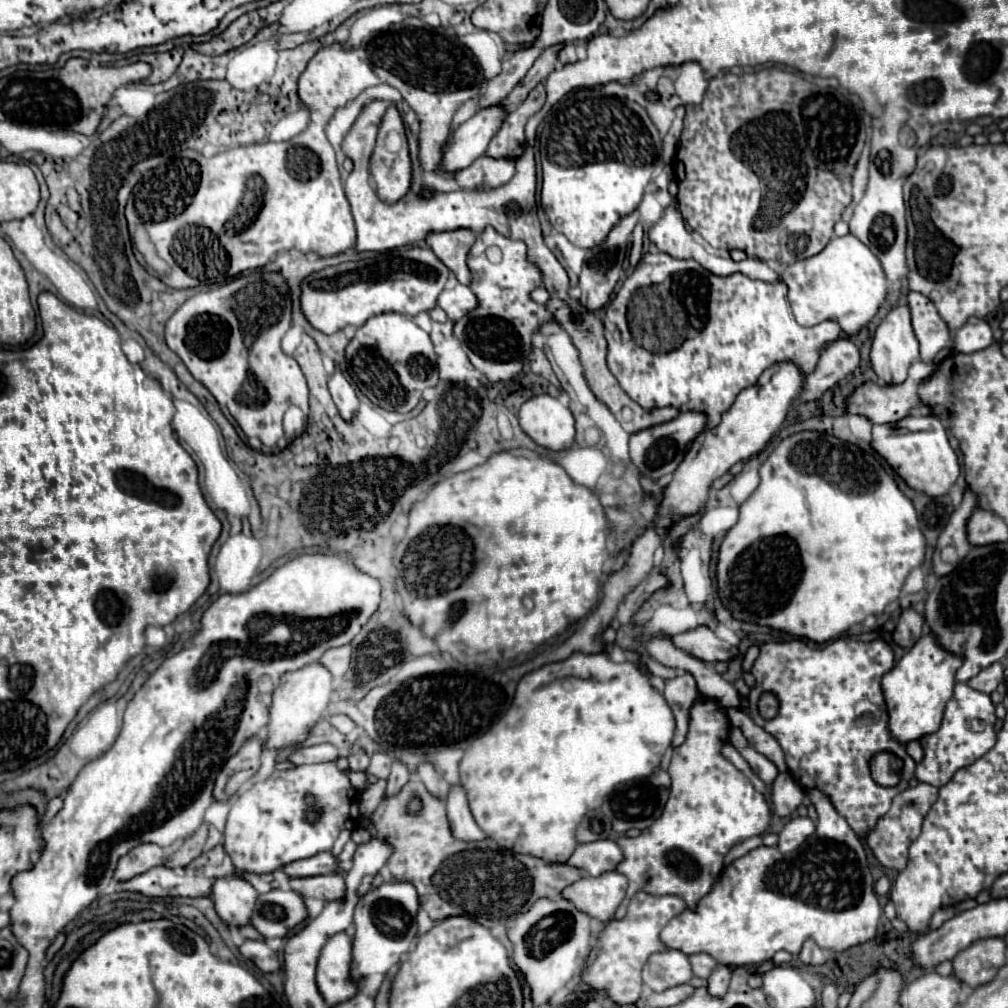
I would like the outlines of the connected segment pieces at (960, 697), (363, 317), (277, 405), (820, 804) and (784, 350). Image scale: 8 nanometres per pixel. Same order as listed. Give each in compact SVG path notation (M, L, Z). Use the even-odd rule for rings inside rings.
M957 683L953 689L953 697L947 701L945 717L941 723L941 729L933 735L927 735L921 739L921 747L925 751L923 761L917 765L915 777L923 783L943 787L951 781L951 777L965 765L973 763L977 757L985 755L995 745L995 705L989 695L971 689L967 683ZM967 709L991 709L991 717L983 713L983 721L987 723L985 731L981 735L973 735L967 731Z
M401 247L373 259L339 263L337 267L327 267L309 275L301 283L301 309L315 329L329 335L347 325L361 327L369 317L387 311L401 315L431 311L437 305L447 277L449 269L429 247Z
M253 271L249 275L241 275L231 283L207 291L197 293L187 299L167 321L165 325L165 341L171 351L175 351L181 361L187 365L191 375L201 381L209 393L217 399L217 403L225 403L233 419L239 423L247 437L259 437L263 445L273 447L283 437L283 413L289 403L309 411L307 405L307 383L299 363L285 355L281 349L281 339L291 327L291 297L289 285L281 273L265 273Z
M807 789L807 797L819 813L817 829L799 849L791 853L781 853L775 847L757 847L737 859L725 873L715 881L711 893L703 897L695 911L683 911L673 917L661 931L661 941L669 949L683 951L685 955L709 953L715 961L723 965L743 967L759 965L771 959L777 951L787 951L797 955L805 939L813 939L819 947L829 951L847 951L849 947L867 943L875 937L881 907L873 891L873 877L867 865L867 855L861 839L847 825L847 821L835 811L827 795L819 789Z
M645 253L645 255L641 257L639 265L635 267L635 271L625 279L625 283L623 283L621 289L617 291L615 299L613 299L613 301L607 305L607 309L605 309L605 338L607 343L609 343L607 365L609 369L611 369L611 373L617 377L619 385L623 387L623 391L625 391L633 401L637 401L641 407L653 409L653 407L667 407L667 405L671 405L671 407L677 407L679 411L703 411L703 413L707 413L707 417L709 417L709 427L717 427L717 423L721 421L721 415L733 405L733 399L735 399L745 387L755 385L757 379L759 379L759 375L761 375L767 367L771 367L771 365L775 365L777 361L783 361L783 359L795 359L795 363L797 363L805 373L811 373L811 371L815 369L815 365L817 365L821 347L825 347L827 343L835 341L835 339L841 335L841 327L839 327L837 323L833 323L833 321L823 321L823 323L813 325L813 327L803 327L803 325L799 325L799 323L793 319L791 307L789 307L789 301L787 301L787 291L789 291L789 289L787 289L787 285L785 285L783 281L777 281L777 283L753 281L753 279L741 275L741 273L733 273L733 275L729 275L729 277L717 277L717 275L709 273L707 269L703 269L703 267L701 267L697 261L693 261L693 259L683 259L683 261L681 261L681 259L675 259L675 257L667 255L667 253ZM693 293L697 293L697 301L703 301L703 303L699 303L699 307L703 307L701 311L695 309L695 305L689 305L689 303L693 303L693 299L689 299L689 297L693 297ZM635 295L645 295L645 303L639 305L641 309L637 309L637 311L639 311L637 315L631 315L631 313L629 313L629 311L631 311L631 305L629 305L629 303L631 303L631 297L635 297Z

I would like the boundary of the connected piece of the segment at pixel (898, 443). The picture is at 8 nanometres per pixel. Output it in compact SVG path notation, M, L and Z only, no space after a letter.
M909 415L897 423L873 425L871 447L883 459L887 459L887 463L905 479L909 487L923 491L931 497L945 495L959 477L957 455L949 445L945 423L935 415L929 415L929 417Z

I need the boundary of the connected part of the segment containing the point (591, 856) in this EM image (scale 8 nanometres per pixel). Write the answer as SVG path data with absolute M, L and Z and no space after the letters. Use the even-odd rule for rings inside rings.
M603 839L603 841L577 845L575 853L567 863L597 877L601 873L613 871L617 863L621 863L621 859L625 859L621 847L611 839Z

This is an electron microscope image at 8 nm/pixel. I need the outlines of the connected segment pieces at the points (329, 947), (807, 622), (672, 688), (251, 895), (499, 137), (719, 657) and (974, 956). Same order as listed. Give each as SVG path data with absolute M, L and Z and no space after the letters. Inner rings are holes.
M347 933L333 935L321 949L317 965L317 987L331 1007L351 999L359 991L351 977L351 951L353 939Z
M801 431L779 443L779 447L769 455L769 459L761 465L761 483L755 493L739 507L739 521L725 535L725 541L719 551L717 563L717 585L721 601L733 611L733 615L741 621L751 621L757 625L769 625L779 631L787 631L795 637L807 637L817 643L825 643L833 637L843 635L853 623L861 623L867 615L881 613L887 603L895 601L901 593L901 587L907 575L919 567L925 559L925 537L919 531L919 521L913 503L901 493L895 479L883 469L883 465L869 453L861 451L857 445L841 441L827 433L817 431Z
M683 673L683 675L677 675L675 679L667 679L665 681L665 699L677 721L677 729L675 729L671 747L679 747L687 737L689 711L691 711L693 703L699 699L699 689L697 689L693 675Z
M219 877L211 887L211 899L217 915L227 925L239 927L249 923L257 891L245 877Z
M539 83L531 93L529 97L513 111L507 115L505 123L501 125L501 129L497 131L497 135L493 135L485 155L493 157L493 159L519 159L525 151L525 123L527 119L539 111L545 103L545 85Z
M699 625L691 631L679 633L669 637L673 639L673 645L679 647L681 651L687 651L689 655L701 659L701 661L727 661L731 657L735 657L739 651L737 647L731 647L729 643L721 641L709 627Z
M999 937L975 941L953 959L953 977L969 987L981 987L989 983L999 967L1005 965L1005 943Z

